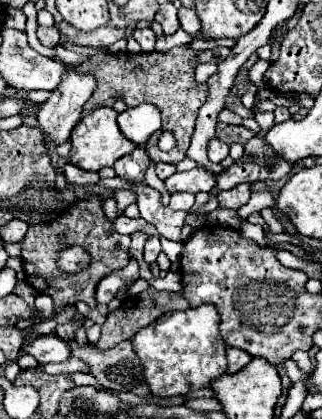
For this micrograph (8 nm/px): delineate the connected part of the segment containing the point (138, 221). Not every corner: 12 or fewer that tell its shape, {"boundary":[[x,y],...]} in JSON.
{"boundary":[[115,218],[115,230],[135,234],[147,226],[143,218]]}

